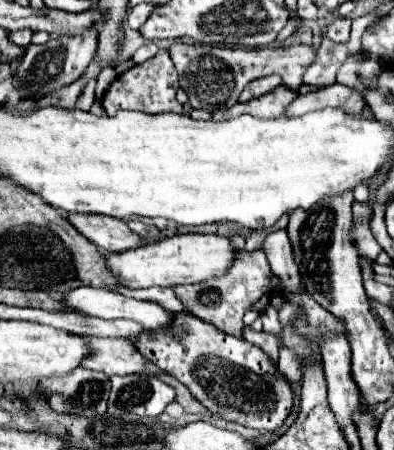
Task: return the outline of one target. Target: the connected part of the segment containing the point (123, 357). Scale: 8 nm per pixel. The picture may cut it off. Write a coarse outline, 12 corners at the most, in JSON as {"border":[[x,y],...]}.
{"border":[[90,335],[82,367],[106,375],[140,373],[146,359],[128,339]]}

